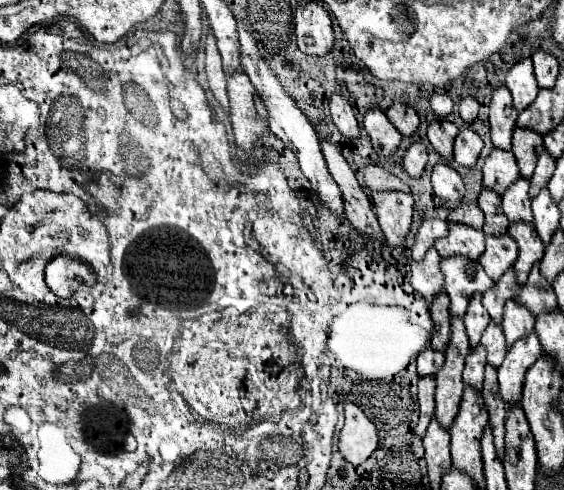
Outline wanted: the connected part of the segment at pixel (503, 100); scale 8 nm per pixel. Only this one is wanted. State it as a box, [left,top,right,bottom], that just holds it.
[488,84,518,150]

